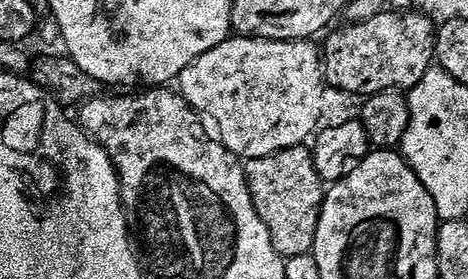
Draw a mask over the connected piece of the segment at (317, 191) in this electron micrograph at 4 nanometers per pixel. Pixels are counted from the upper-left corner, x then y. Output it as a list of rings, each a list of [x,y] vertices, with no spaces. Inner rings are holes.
[[[305,143],[293,144],[284,150],[246,160],[246,185],[260,222],[268,226],[268,238],[283,258],[304,254],[314,247],[316,222],[320,218],[324,181],[316,174],[310,148]]]

